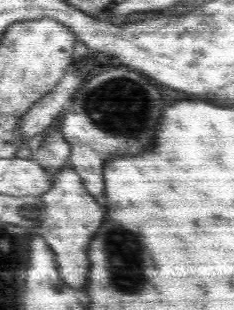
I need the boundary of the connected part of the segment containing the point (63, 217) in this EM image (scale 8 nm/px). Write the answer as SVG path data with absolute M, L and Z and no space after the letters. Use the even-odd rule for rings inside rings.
M60 169L53 179L53 186L41 195L45 205L40 219L42 225L37 232L54 252L55 263L58 264L58 275L72 289L80 289L88 283L89 245L93 241L94 233L98 231L100 223L106 217L106 209L100 205L102 200L91 196L82 183L81 177L71 169Z

